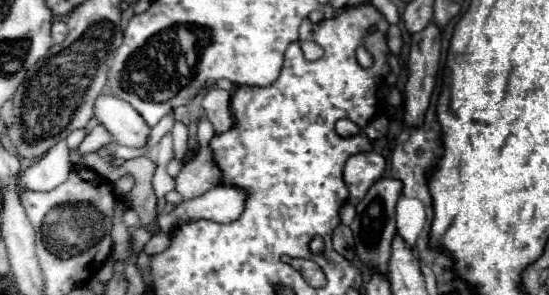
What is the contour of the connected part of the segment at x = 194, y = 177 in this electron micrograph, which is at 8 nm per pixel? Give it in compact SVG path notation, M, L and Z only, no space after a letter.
M203 116L199 120L199 144L201 150L199 154L187 162L177 180L177 192L183 198L195 198L199 194L205 194L207 190L215 188L217 184L221 184L221 172L217 168L217 164L213 162L213 152L209 148L209 140L215 136L215 128L211 126L211 122L207 120L207 116Z

